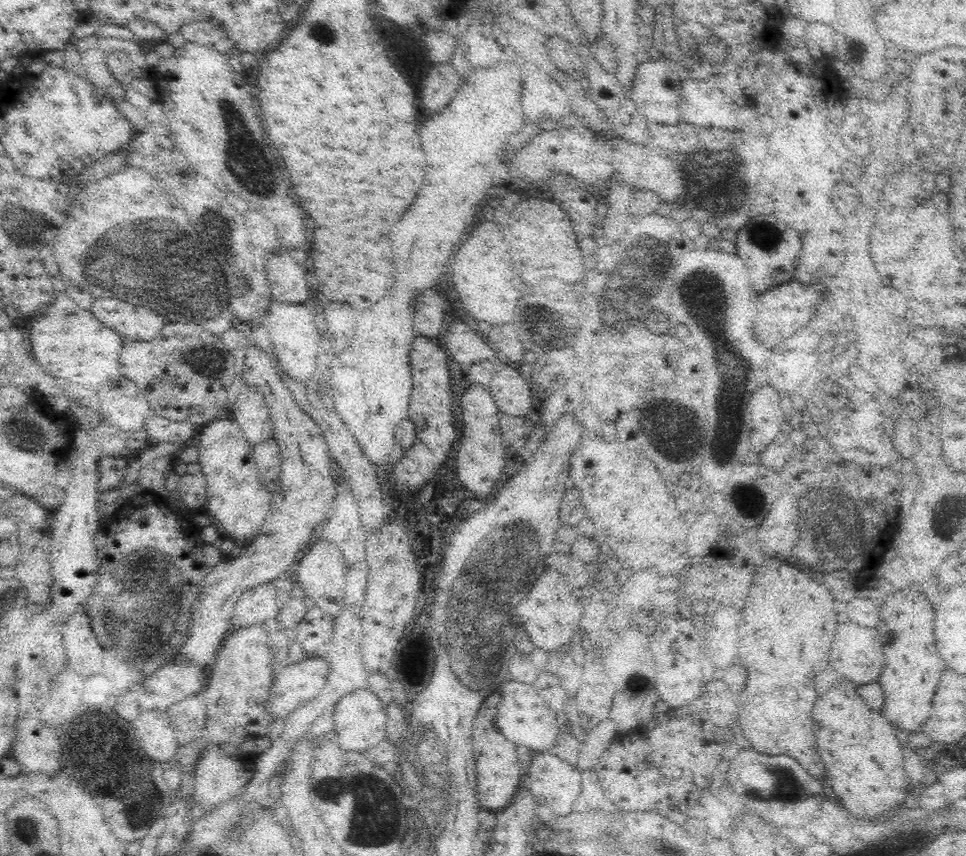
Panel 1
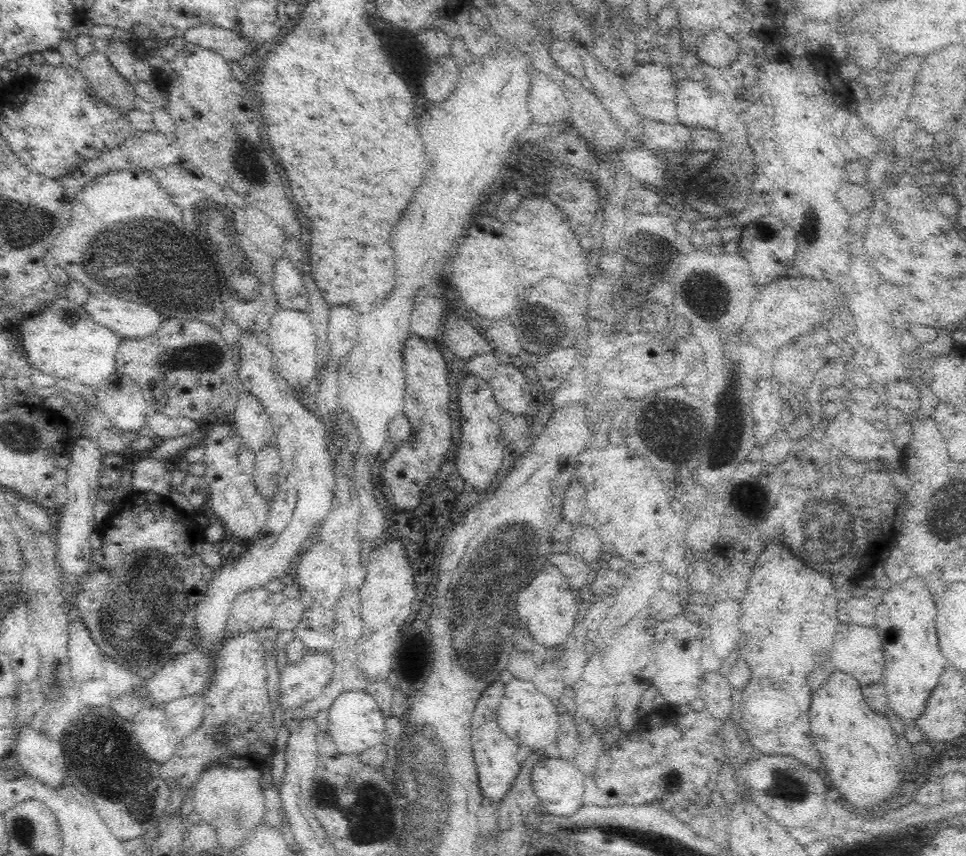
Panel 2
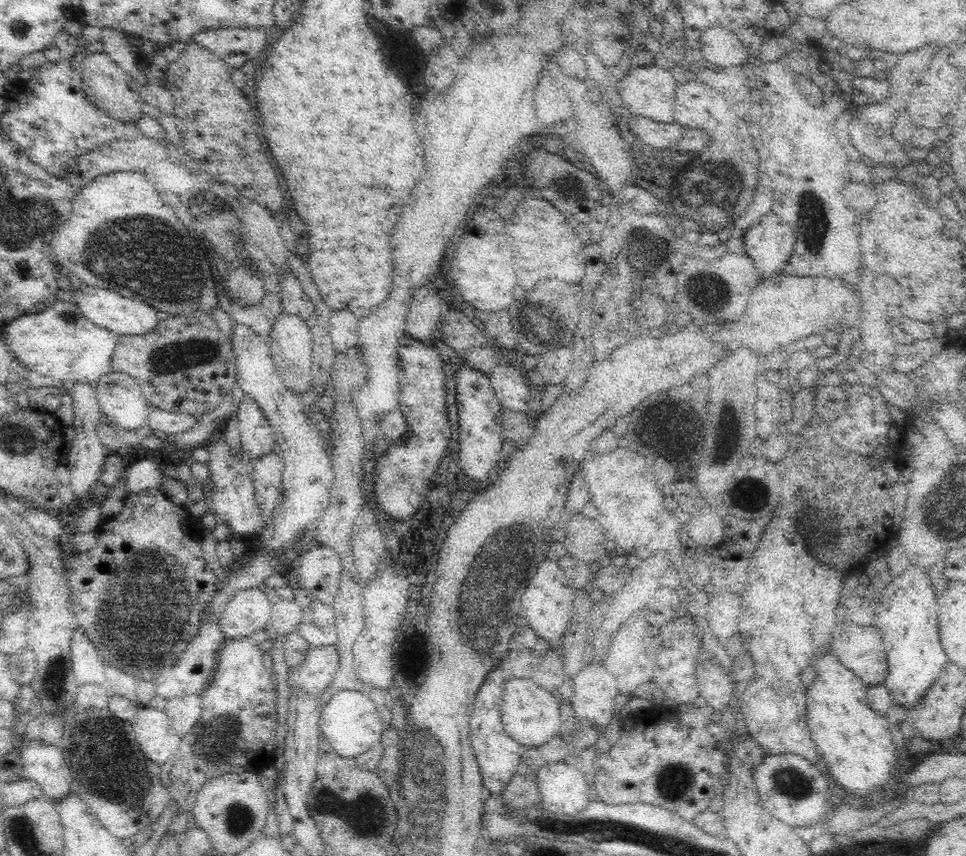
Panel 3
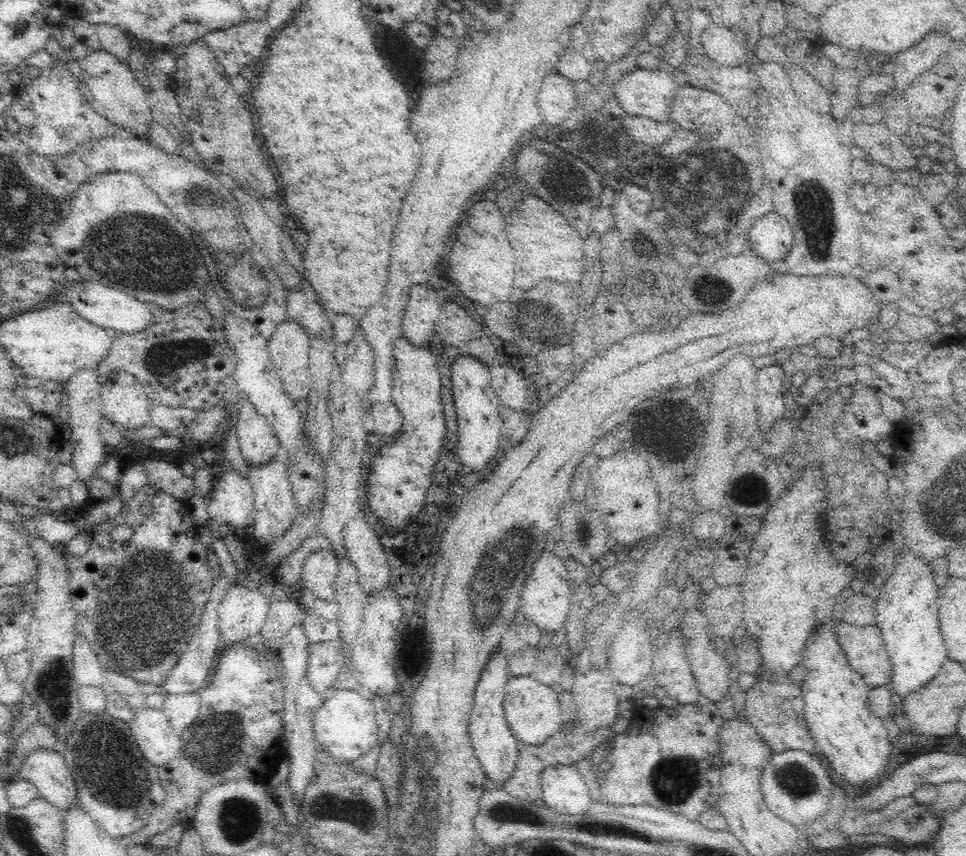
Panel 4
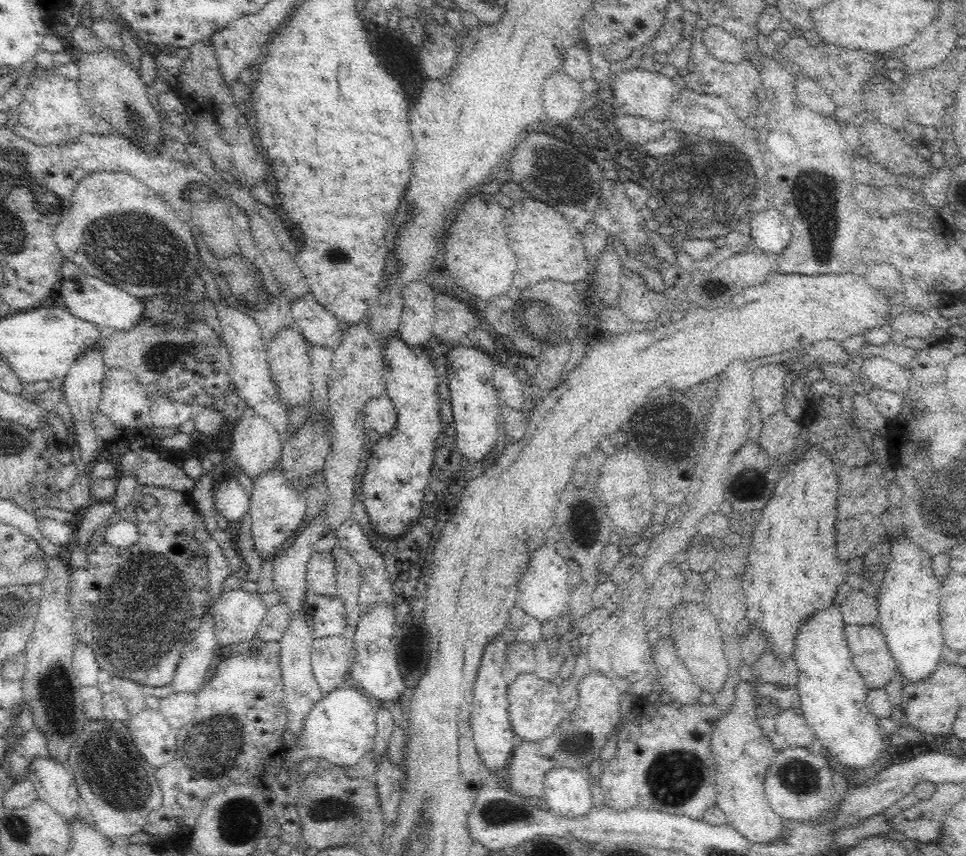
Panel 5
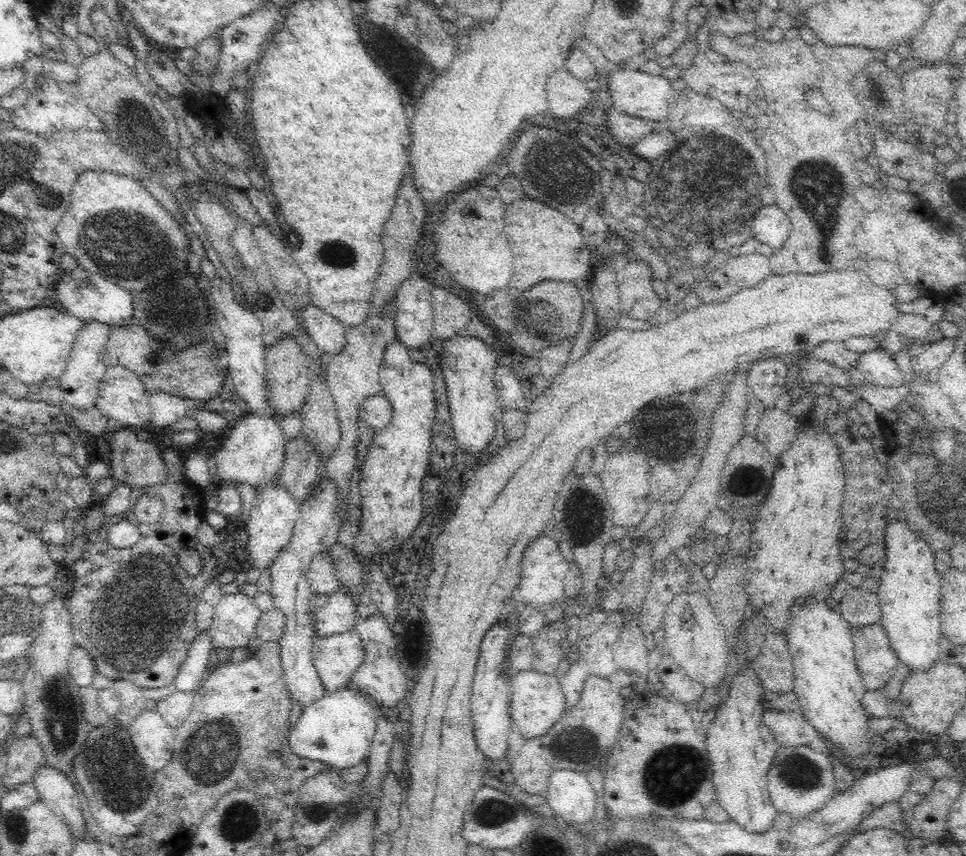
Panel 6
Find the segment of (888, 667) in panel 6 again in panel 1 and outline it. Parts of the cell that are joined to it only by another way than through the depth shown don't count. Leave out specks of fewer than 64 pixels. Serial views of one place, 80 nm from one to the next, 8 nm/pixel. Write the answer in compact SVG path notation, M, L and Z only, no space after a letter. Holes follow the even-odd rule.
M852 622L838 626L832 644L830 664L836 672L840 672L844 678L856 684L871 682L872 678L876 681L884 668L884 654L882 650L878 650L876 658L866 658L866 628L862 638L858 640L854 638L856 630L858 626Z

